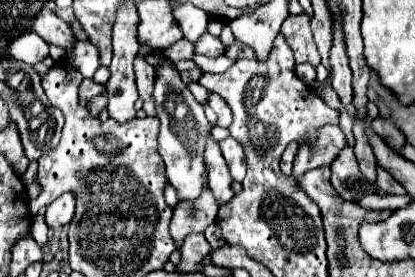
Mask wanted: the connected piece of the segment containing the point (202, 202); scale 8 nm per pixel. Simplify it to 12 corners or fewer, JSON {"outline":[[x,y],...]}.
{"outline":[[208,183],[196,200],[179,203],[170,231],[180,247],[186,235],[215,223],[218,201]]}

